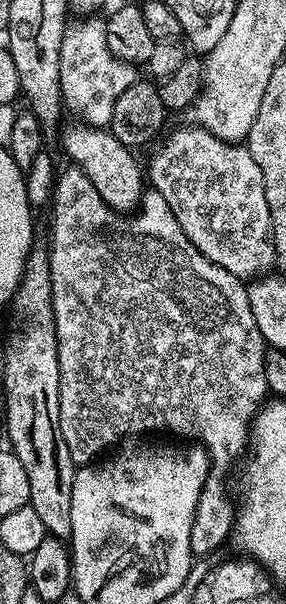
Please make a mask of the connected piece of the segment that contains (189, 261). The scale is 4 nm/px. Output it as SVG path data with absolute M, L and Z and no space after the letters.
M69 167L69 168L70 168L70 169L66 169L66 170L64 170L64 171L63 171L63 173L62 173L62 170L61 170L61 172L59 172L59 173L58 173L58 174L57 174L57 177L56 177L56 180L55 180L55 183L54 183L54 196L53 196L53 198L52 198L52 206L53 206L53 205L54 205L54 226L52 226L52 227L51 227L51 229L50 229L50 245L49 245L49 244L48 244L48 252L49 252L49 255L50 255L50 278L51 278L51 279L52 279L52 311L53 311L53 312L54 312L54 322L55 322L55 323L56 323L56 343L57 343L57 344L58 344L58 366L59 366L59 367L60 367L60 435L64 435L64 443L68 443L68 455L72 455L72 459L73 459L73 460L74 460L74 463L75 463L75 466L78 466L78 467L81 467L81 466L83 466L83 465L88 465L88 464L91 464L91 462L93 462L93 461L94 461L94 460L95 460L95 458L97 458L97 457L98 457L98 456L99 456L99 455L102 455L102 454L105 454L105 453L106 453L106 452L107 452L107 450L109 450L109 449L110 449L110 448L111 448L111 447L114 447L114 446L117 446L117 445L118 445L118 444L119 444L119 443L122 443L122 442L125 442L125 441L126 441L126 440L127 440L127 439L134 439L134 438L137 438L137 437L138 437L138 436L139 436L139 435L158 435L158 434L154 434L154 433L175 433L175 435L176 435L176 436L178 436L178 437L175 437L175 438L178 438L178 439L189 439L189 440L190 440L190 441L191 441L191 442L194 442L194 443L200 443L200 444L201 444L201 446L202 446L202 448L203 448L203 449L205 449L205 450L206 450L206 452L207 452L207 453L209 453L209 455L210 455L210 475L209 475L209 477L207 477L207 479L206 479L206 482L205 482L205 483L204 483L204 487L203 487L203 488L202 488L202 490L201 490L201 491L200 491L200 503L196 503L196 515L195 515L195 516L194 516L194 518L193 518L193 519L192 519L192 539L191 539L191 540L190 540L190 551L191 551L191 554L193 554L193 556L194 556L194 557L195 557L195 558L198 558L198 559L206 559L206 558L202 558L202 557L206 557L206 556L208 556L208 555L209 555L209 553L214 553L214 552L216 552L216 551L217 551L217 549L218 549L218 548L220 548L220 547L221 547L221 545L222 545L222 544L224 544L224 543L225 543L225 541L226 541L226 544L227 544L227 542L229 542L229 541L230 541L230 540L231 540L231 537L232 537L232 534L233 534L233 532L234 532L234 519L235 519L235 516L236 516L236 505L235 505L235 502L234 502L234 501L233 501L233 500L232 500L232 501L231 501L231 502L230 502L230 497L229 497L229 495L228 495L228 494L226 494L226 485L225 485L225 483L224 483L224 482L222 482L222 473L226 473L226 472L228 472L228 471L229 471L229 469L230 469L230 468L232 468L232 467L233 467L233 465L234 465L234 460L236 460L236 459L237 459L237 457L238 457L238 456L240 456L240 455L241 455L241 453L242 453L242 452L244 452L244 451L245 451L245 449L246 449L246 452L247 452L247 449L248 449L248 442L249 442L249 441L250 441L250 440L251 440L251 437L252 437L252 422L253 422L253 420L254 420L254 418L255 418L255 416L256 416L256 414L257 414L257 413L258 413L258 411L259 411L259 409L260 409L260 406L261 406L261 405L262 405L262 404L263 404L263 402L265 402L265 401L266 401L266 400L267 400L267 397L268 397L268 388L267 388L267 386L266 386L266 379L265 379L265 357L266 357L266 352L267 352L267 350L268 350L268 346L267 346L267 344L266 344L266 340L264 340L264 339L263 339L263 337L262 337L262 336L261 336L261 335L260 335L260 327L256 327L256 318L254 318L254 317L253 317L253 316L252 316L252 307L251 307L251 306L250 306L250 304L249 304L249 303L248 303L248 288L247 288L247 286L246 286L246 285L245 285L245 284L244 284L244 281L243 281L243 278L241 278L241 277L237 277L237 276L236 276L236 275L232 275L232 274L231 274L231 273L229 273L229 272L228 272L228 271L226 271L226 270L225 270L225 269L224 269L224 267L220 267L220 266L219 266L219 265L217 265L217 264L216 264L216 263L214 263L214 262L212 262L212 261L210 261L210 260L209 260L209 259L208 259L208 258L206 258L206 257L205 257L205 255L203 255L203 254L202 254L202 253L201 253L201 251L200 251L200 250L198 250L198 248L196 248L196 246L194 246L194 245L193 245L193 244L192 244L192 243L191 243L191 242L190 242L190 240L189 240L189 239L188 239L188 235L184 235L184 231L183 231L183 230L182 230L182 228L181 228L181 227L180 227L180 223L176 223L176 215L172 215L172 207L168 207L168 202L166 202L166 201L165 201L165 199L164 199L164 195L160 195L160 191L156 191L156 190L155 190L155 189L154 189L154 188L153 188L153 187L150 187L150 188L147 188L147 189L146 189L146 190L145 190L145 192L143 192L143 194L142 194L142 204L141 204L141 205L139 205L139 206L138 206L138 208L137 208L137 210L136 210L136 211L135 211L135 212L133 212L133 213L131 213L131 214L129 214L129 215L127 215L127 214L124 214L124 213L118 213L118 212L116 212L116 210L114 210L114 209L113 209L113 208L112 208L112 207L108 207L108 203L104 203L104 199L103 199L103 198L102 198L102 196L101 196L101 195L100 195L100 191L96 191L96 187L92 187L92 179L88 179L88 175L84 175L84 171L83 171L83 170L82 170L82 169L79 169L79 168L77 168L77 167Z

